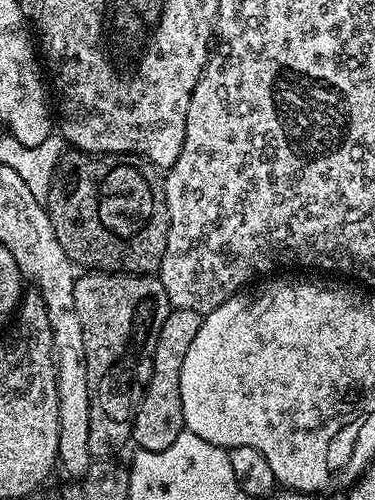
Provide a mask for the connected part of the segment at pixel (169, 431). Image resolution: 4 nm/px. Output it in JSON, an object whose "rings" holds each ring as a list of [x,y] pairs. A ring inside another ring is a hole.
{"rings":[[[171,308],[168,318],[164,318],[164,326],[160,326],[160,334],[156,338],[156,350],[152,354],[152,374],[146,383],[146,391],[142,394],[142,400],[134,415],[134,425],[130,431],[133,443],[138,443],[141,450],[168,450],[172,442],[184,431],[184,406],[180,402],[180,370],[184,370],[184,357],[188,355],[188,349],[196,339],[196,330],[200,330],[203,313],[196,310],[180,310]]]}

